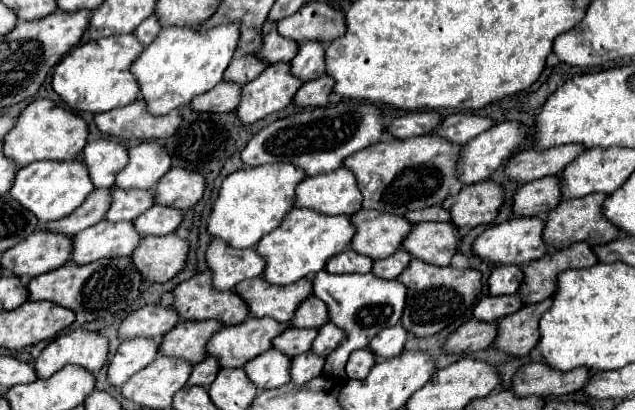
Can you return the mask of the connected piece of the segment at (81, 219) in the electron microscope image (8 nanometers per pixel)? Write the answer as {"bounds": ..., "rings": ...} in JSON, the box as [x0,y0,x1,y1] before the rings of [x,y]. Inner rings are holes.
{"bounds":[46,189,112,235],"rings":[[[94,189],[90,193],[90,197],[84,201],[84,205],[80,205],[80,209],[76,209],[74,213],[70,213],[68,217],[64,217],[60,221],[50,221],[46,225],[46,229],[64,233],[64,235],[76,235],[76,233],[100,223],[104,219],[104,213],[110,203],[112,203],[112,189]]]}

